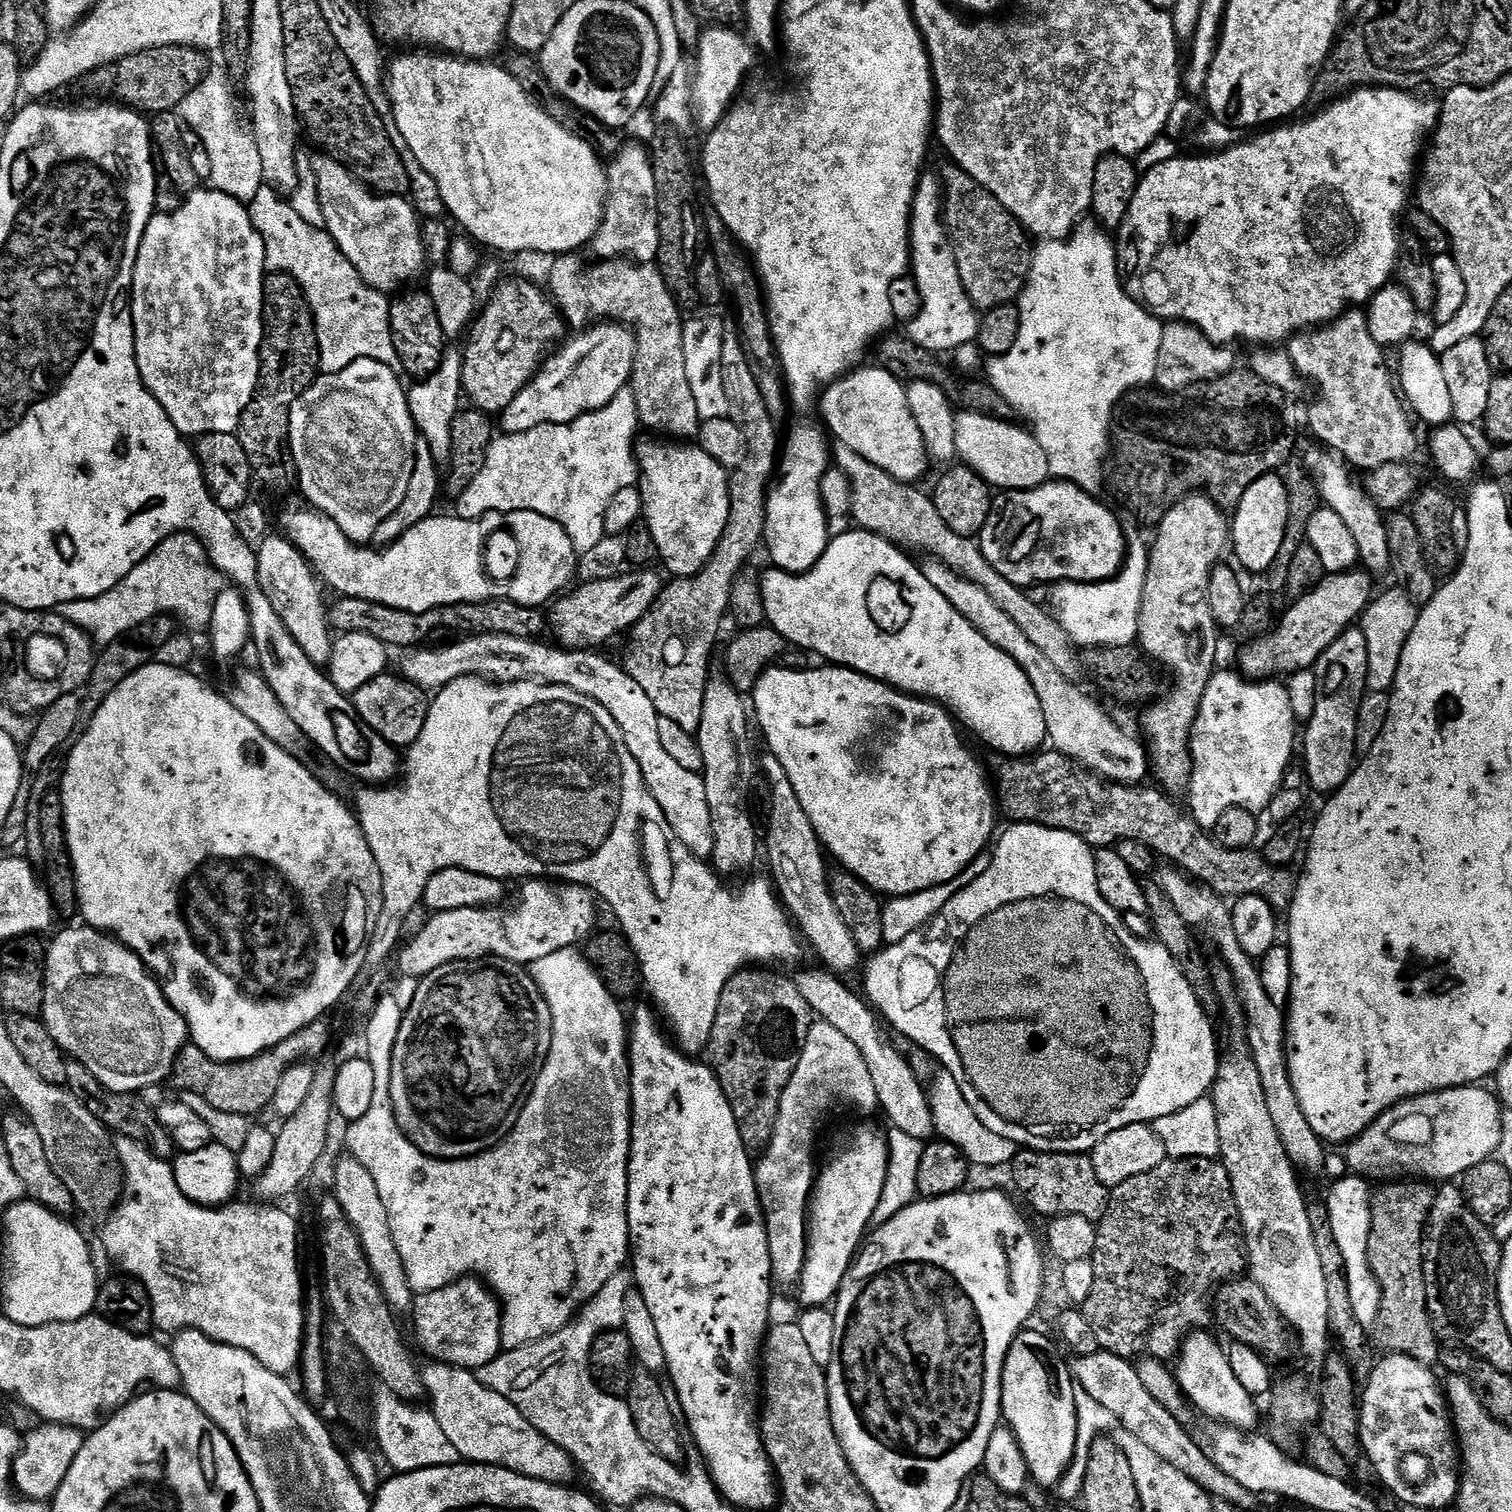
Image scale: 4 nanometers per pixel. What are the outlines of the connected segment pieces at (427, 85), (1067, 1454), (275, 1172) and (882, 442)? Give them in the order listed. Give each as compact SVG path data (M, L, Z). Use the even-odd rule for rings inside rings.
M412 50L409 52L412 52L409 56L400 56L393 62L393 64L391 61L390 67L386 72L386 94L390 99L391 115L394 114L396 118L397 129L395 128L395 131L398 134L398 131L400 131L405 144L408 146L409 150L412 151L412 153L410 153L411 159L416 160L422 168L426 170L426 174L430 174L430 178L434 178L434 182L438 182L438 190L441 191L441 196L444 199L445 209L450 213L450 216L452 212L453 218L465 228L463 231L467 233L473 241L481 242L480 240L485 240L490 247L497 248L500 252L552 252L551 254L572 254L577 250L580 250L576 248L582 247L583 244L584 247L591 245L592 239L596 237L596 231L600 229L600 223L604 221L604 210L608 203L608 174L606 171L606 164L603 164L603 162L600 161L600 159L602 159L601 153L597 151L593 145L592 149L582 137L575 136L570 129L563 128L563 126L556 121L557 117L553 115L553 113L545 110L539 103L537 103L537 101L533 100L531 96L528 96L526 90L522 90L522 86L518 86L516 79L508 73L507 67L500 65L499 68L498 65L492 64L496 62L481 62L471 58L461 58L455 54L441 54L436 50Z
M1018 1333L1004 1363L1000 1411L1003 1423L1009 1424L1007 1427L1020 1443L1031 1479L1037 1480L1041 1489L1054 1487L1077 1459L1077 1440L1081 1437L1075 1404L1077 1389L1069 1361L1056 1353L1056 1344L1046 1333Z
M324 1064L316 1068L314 1083L310 1085L310 1094L306 1102L283 1121L276 1132L274 1158L262 1175L255 1177L256 1192L264 1202L280 1202L283 1196L292 1196L304 1184L304 1179L316 1168L316 1163L324 1156L324 1147L328 1144L328 1127L334 1117L334 1097L338 1079L337 1065Z
M857 367L824 389L822 408L823 404L827 431L833 437L836 435L852 454L886 470L895 480L916 482L930 466L927 446L908 405L905 385L887 368Z

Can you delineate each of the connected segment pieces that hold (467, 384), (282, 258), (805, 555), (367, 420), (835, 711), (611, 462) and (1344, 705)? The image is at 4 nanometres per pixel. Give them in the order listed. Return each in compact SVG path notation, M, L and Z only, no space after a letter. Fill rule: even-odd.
M505 279L503 283L496 288L492 293L490 299L483 305L482 311L475 317L474 323L471 325L470 331L467 333L466 341L468 345L462 348L464 359L464 376L463 376L463 391L466 393L467 399L472 399L471 403L479 408L482 412L489 414L499 414L504 411L506 406L510 406L510 402L524 387L532 380L540 370L541 364L544 363L546 357L553 351L554 346L559 345L565 339L566 321L557 305L554 303L551 295L543 287L539 288L536 284L531 284L528 280L508 280Z
M263 184L254 199L250 202L251 221L259 230L266 246L267 271L284 272L290 274L299 284L299 289L312 299L312 314L316 326L319 341L325 342L338 354L348 354L353 359L372 358L386 363L393 371L401 373L400 356L397 347L394 346L392 327L389 322L389 310L391 303L385 293L375 291L358 274L357 268L346 258L335 240L321 227L316 227L304 220L292 204L284 199L277 190L267 184Z
M800 424L782 444L778 475L768 490L768 510L764 519L764 540L777 569L782 572L808 572L828 549L830 517L824 511L820 483L828 472L828 440L823 427Z
M328 396L328 400L324 400L324 404L320 404L320 408L312 408L312 412L296 412L296 420L289 422L288 443L298 484L300 480L300 488L304 491L305 498L308 499L305 501L316 511L330 517L354 544L367 545L378 526L385 522L394 510L398 509L406 496L410 477L408 477L408 472L404 472L404 456L400 456L400 444L396 444L396 432L392 432L392 424L388 424L388 420L384 420L384 416L380 416L380 412L376 412L376 408L372 408L372 404L368 404L368 400L360 400L360 396Z
M772 666L761 673L756 688L750 693L754 720L755 723L756 720L760 723L761 730L768 735L767 751L782 762L782 766L794 786L794 794L798 794L798 802L802 802L802 810L806 810L827 855L831 859L833 856L840 863L837 865L843 871L853 872L873 892L883 894L885 897L888 895L888 898L909 896L915 892L930 890L943 884L951 885L952 880L958 879L983 854L984 847L988 843L988 847L993 843L992 831L996 828L996 816L998 817L998 800L994 795L993 785L990 783L989 773L986 771L985 765L983 768L976 761L975 754L970 749L964 748L964 740L960 737L959 730L956 729L958 724L952 713L942 704L901 692L893 688L892 685L885 684L882 680L872 680L869 676L863 676L862 673L856 672L852 668L820 666L824 668L808 668L805 672L795 672L792 668L778 667ZM931 736L936 739L937 746L944 751L944 760L940 756L932 756L929 760L920 756L917 758L916 764L908 764L908 760L904 756L912 756L916 752L916 744L912 740L928 740ZM888 759L896 760L896 764L884 764L884 760Z
M621 394L615 396L605 408L587 412L569 424L543 424L534 426L534 430L497 435L488 445L484 463L472 479L472 484L461 496L455 497L455 515L464 520L476 520L487 512L530 510L561 524L577 553L591 550L605 538L604 515L611 499L623 487L637 483L638 465L634 451L636 428L638 413L633 397Z
M1353 626L1343 632L1332 645L1320 655L1318 668L1324 671L1319 681L1322 693L1316 700L1314 714L1306 722L1302 732L1302 767L1308 777L1313 793L1335 794L1352 777L1357 763L1356 735L1360 732L1360 707L1369 687L1369 663L1367 640L1359 627Z

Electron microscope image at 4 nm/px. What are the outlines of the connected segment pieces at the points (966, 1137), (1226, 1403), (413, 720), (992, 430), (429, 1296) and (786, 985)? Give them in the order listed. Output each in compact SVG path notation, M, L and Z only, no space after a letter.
M945 1072L939 1075L928 1092L935 1131L939 1137L960 1147L969 1163L975 1167L978 1165L984 1168L998 1168L1011 1165L1016 1159L1018 1146L1012 1140L995 1134L977 1118L963 1085L960 1085L952 1075Z
M1197 1330L1184 1341L1184 1346L1180 1349L1178 1363L1174 1368L1175 1380L1179 1384L1179 1391L1183 1393L1189 1401L1192 1399L1206 1415L1213 1416L1214 1419L1220 1420L1216 1422L1223 1422L1225 1425L1241 1430L1255 1429L1252 1427L1256 1424L1255 1403L1257 1403L1257 1401L1252 1394L1247 1392L1246 1388L1242 1386L1242 1383L1238 1382L1238 1377L1231 1368L1229 1353L1226 1351L1225 1346L1223 1348L1210 1333L1211 1331L1208 1330Z
M385 674L366 682L366 686L351 693L350 699L356 708L357 716L364 724L373 728L384 741L397 750L411 748L418 734L422 734L422 726L426 726L429 693L399 674Z
M975 410L961 411L956 417L956 453L967 467L979 474L989 487L998 490L1033 490L1049 481L1045 451L1029 429L1022 429L1004 418Z
M461 1278L448 1284L442 1290L425 1292L415 1297L410 1309L416 1323L416 1340L424 1347L424 1352L433 1361L452 1364L455 1368L475 1370L486 1366L500 1355L500 1317L502 1305L495 1295L479 1279Z
M741 970L728 979L718 1002L718 1014L707 1046L707 1051L712 1052L710 1067L734 1110L738 1134L749 1150L763 1150L772 1141L780 1099L790 1082L790 1074L794 1074L794 1066L798 1066L798 1058L806 1046L806 1034L814 1023L813 1010L799 993L795 979L787 980L776 972L764 971L768 970Z

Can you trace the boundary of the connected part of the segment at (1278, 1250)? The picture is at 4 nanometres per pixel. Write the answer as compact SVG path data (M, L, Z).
M1252 1058L1246 1060L1221 1059L1220 1071L1212 1085L1210 1099L1216 1105L1220 1116L1219 1159L1232 1179L1232 1189L1238 1202L1240 1221L1244 1227L1244 1242L1248 1249L1248 1265L1251 1279L1262 1286L1270 1302L1274 1304L1284 1320L1288 1323L1298 1341L1298 1348L1304 1351L1308 1360L1318 1366L1323 1365L1330 1355L1330 1314L1327 1313L1327 1294L1325 1271L1322 1270L1321 1255L1314 1242L1314 1231L1311 1230L1309 1201L1304 1201L1304 1192L1296 1181L1297 1169L1283 1149L1277 1127L1270 1118L1270 1109L1263 1092L1262 1075Z

